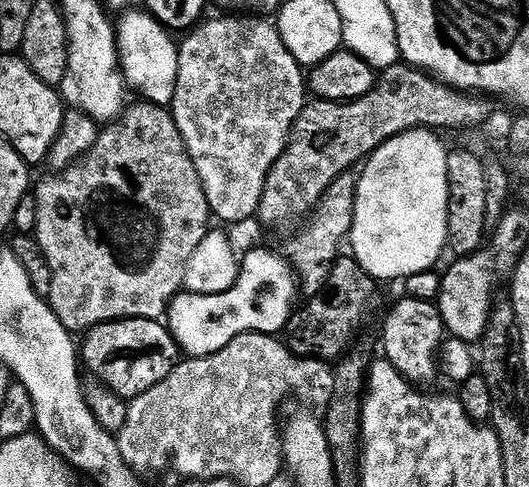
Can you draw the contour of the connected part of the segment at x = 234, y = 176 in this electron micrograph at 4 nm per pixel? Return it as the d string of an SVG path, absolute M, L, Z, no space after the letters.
M224 16L228 18L216 18L213 22L205 21L197 25L195 29L187 35L188 38L183 43L179 43L178 49L178 84L174 92L174 100L170 107L173 120L176 121L178 132L184 141L184 147L188 149L188 155L194 160L194 168L202 180L202 188L206 192L209 211L216 214L224 222L244 222L247 218L255 219L260 209L262 192L268 179L268 174L272 171L272 166L282 156L282 152L288 143L288 137L292 131L293 124L298 120L298 116L303 112L306 105L306 74L299 64L290 56L290 48L282 40L279 29L272 26L271 21L260 16Z

